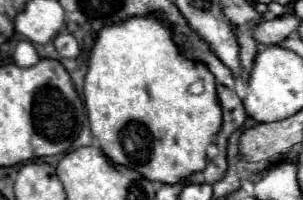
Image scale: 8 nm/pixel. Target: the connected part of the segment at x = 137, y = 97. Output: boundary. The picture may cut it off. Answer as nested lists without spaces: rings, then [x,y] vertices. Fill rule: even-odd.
[[[132,16],[132,20],[110,24],[96,36],[84,78],[84,102],[92,134],[112,162],[124,164],[152,182],[174,184],[192,172],[204,170],[206,148],[214,142],[214,136],[220,130],[222,112],[214,80],[212,72],[208,72],[202,62],[182,54],[180,46],[174,42],[172,28],[168,28],[160,16]],[[200,80],[202,90],[194,90]]]

